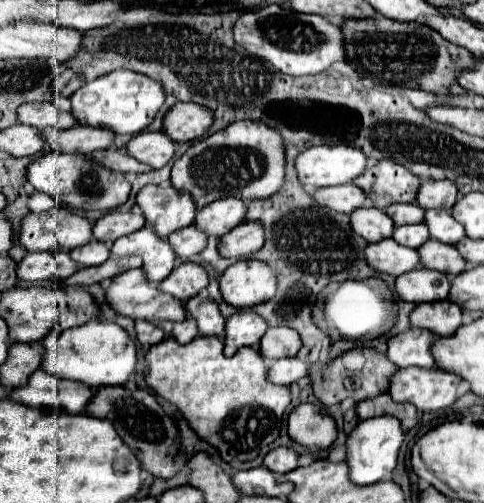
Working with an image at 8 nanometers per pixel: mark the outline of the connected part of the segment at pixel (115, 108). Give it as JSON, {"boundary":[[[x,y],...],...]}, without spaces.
{"boundary":[[[117,68],[105,76],[85,82],[71,96],[71,106],[73,106],[71,112],[79,120],[79,124],[99,126],[113,130],[115,134],[131,134],[131,136],[147,130],[153,124],[163,104],[165,104],[163,86],[147,74],[139,74],[127,68]]]}

